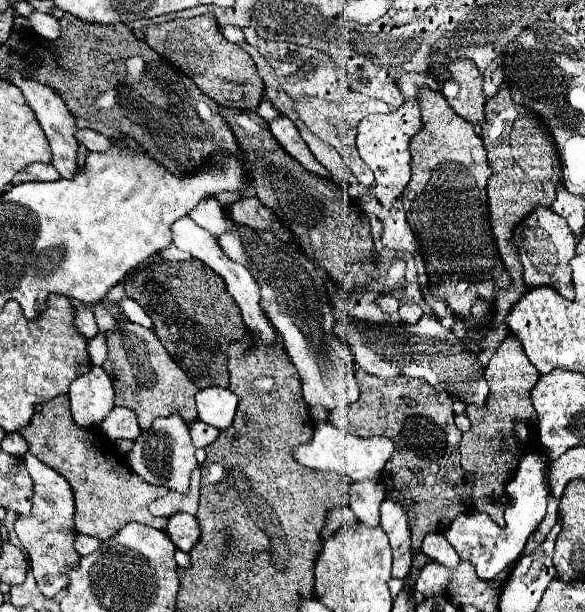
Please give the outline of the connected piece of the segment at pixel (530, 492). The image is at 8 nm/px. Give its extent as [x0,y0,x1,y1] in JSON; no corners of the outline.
[445,452,551,580]

